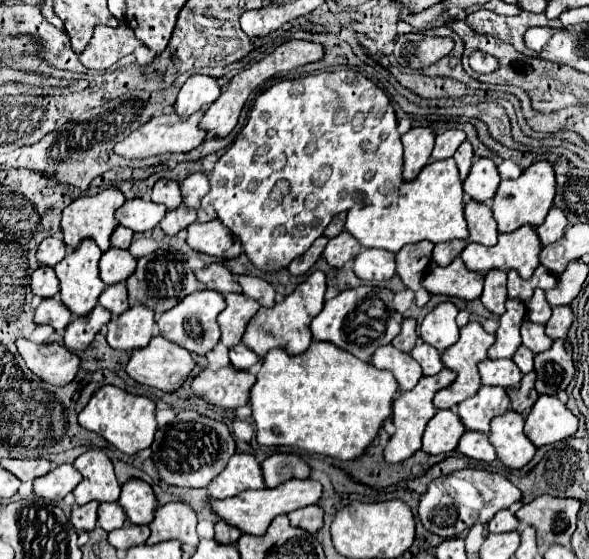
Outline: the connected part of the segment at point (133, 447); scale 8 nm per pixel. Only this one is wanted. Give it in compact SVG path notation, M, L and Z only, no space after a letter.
M106 385L94 393L94 397L88 401L86 409L78 415L78 423L84 429L90 429L98 435L102 435L110 445L120 449L126 455L134 455L142 449L148 449L154 441L156 433L156 417L154 417L156 405L148 397L130 395L124 389L118 389L114 385Z

